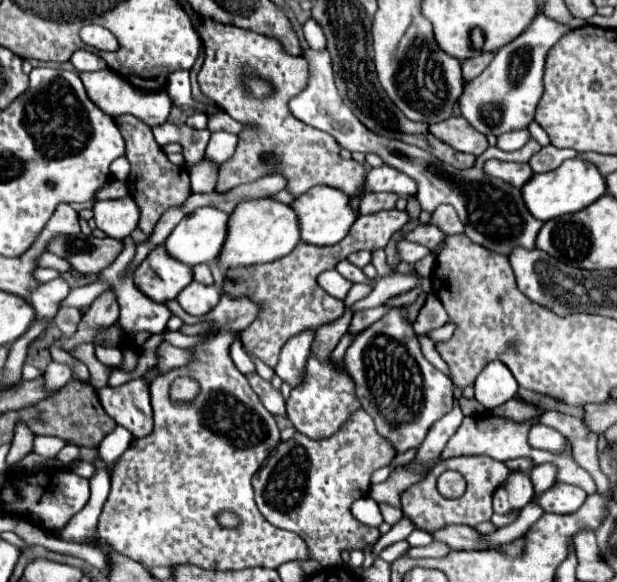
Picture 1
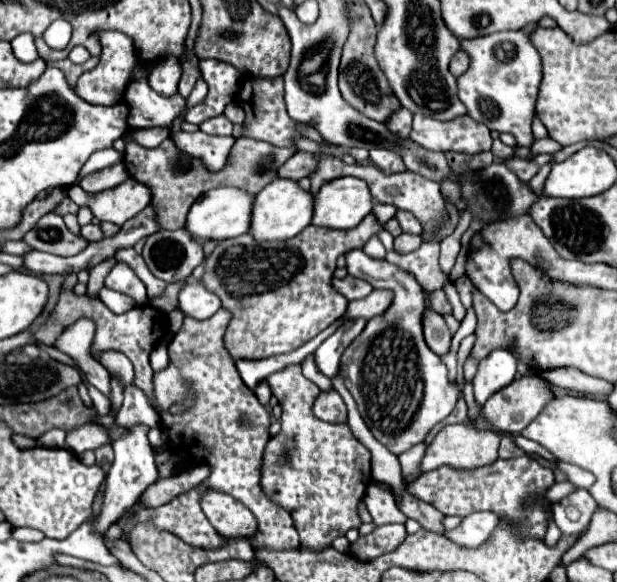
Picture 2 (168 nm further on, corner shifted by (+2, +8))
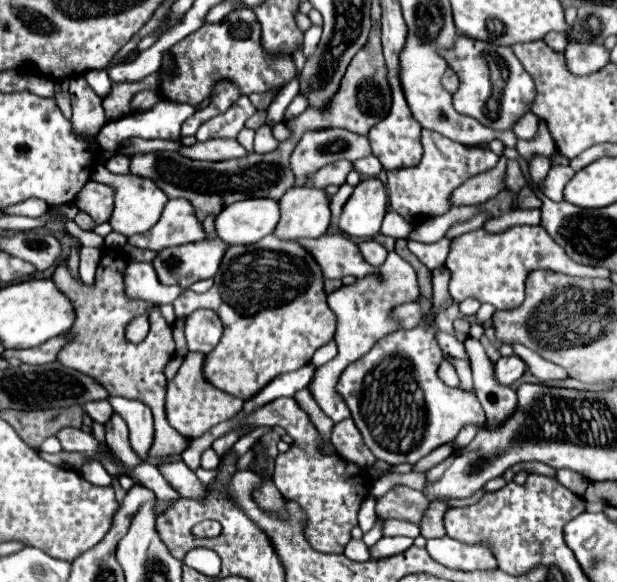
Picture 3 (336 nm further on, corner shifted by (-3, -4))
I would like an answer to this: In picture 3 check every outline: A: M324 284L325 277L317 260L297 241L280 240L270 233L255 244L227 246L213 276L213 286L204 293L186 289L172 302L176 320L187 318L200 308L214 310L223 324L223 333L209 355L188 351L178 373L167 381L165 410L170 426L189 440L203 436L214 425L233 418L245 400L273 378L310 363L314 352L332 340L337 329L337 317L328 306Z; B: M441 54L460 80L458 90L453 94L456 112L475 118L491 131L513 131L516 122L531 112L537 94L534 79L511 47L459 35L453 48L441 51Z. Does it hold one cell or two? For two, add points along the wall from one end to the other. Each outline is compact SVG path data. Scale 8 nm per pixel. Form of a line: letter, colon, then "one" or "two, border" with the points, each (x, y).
A: two, border (205, 355), (202, 369), (203, 375), (220, 389), (241, 397), (244, 401)
B: one

